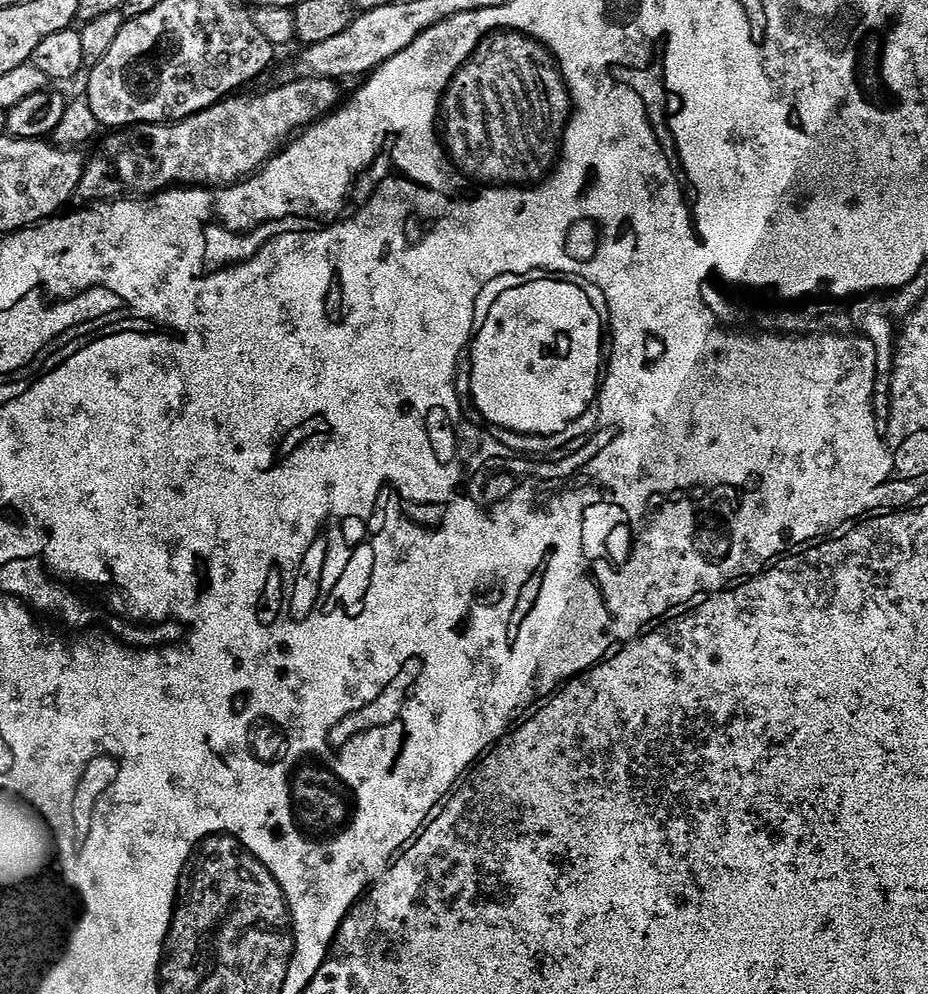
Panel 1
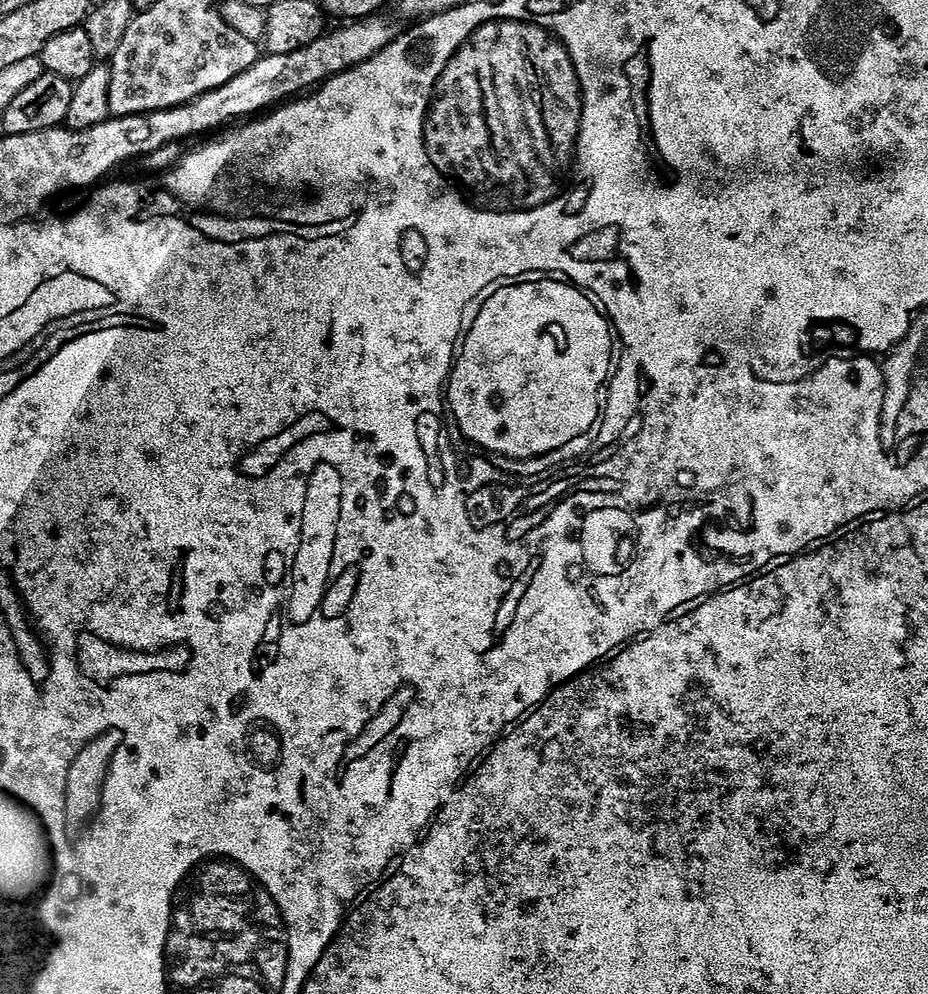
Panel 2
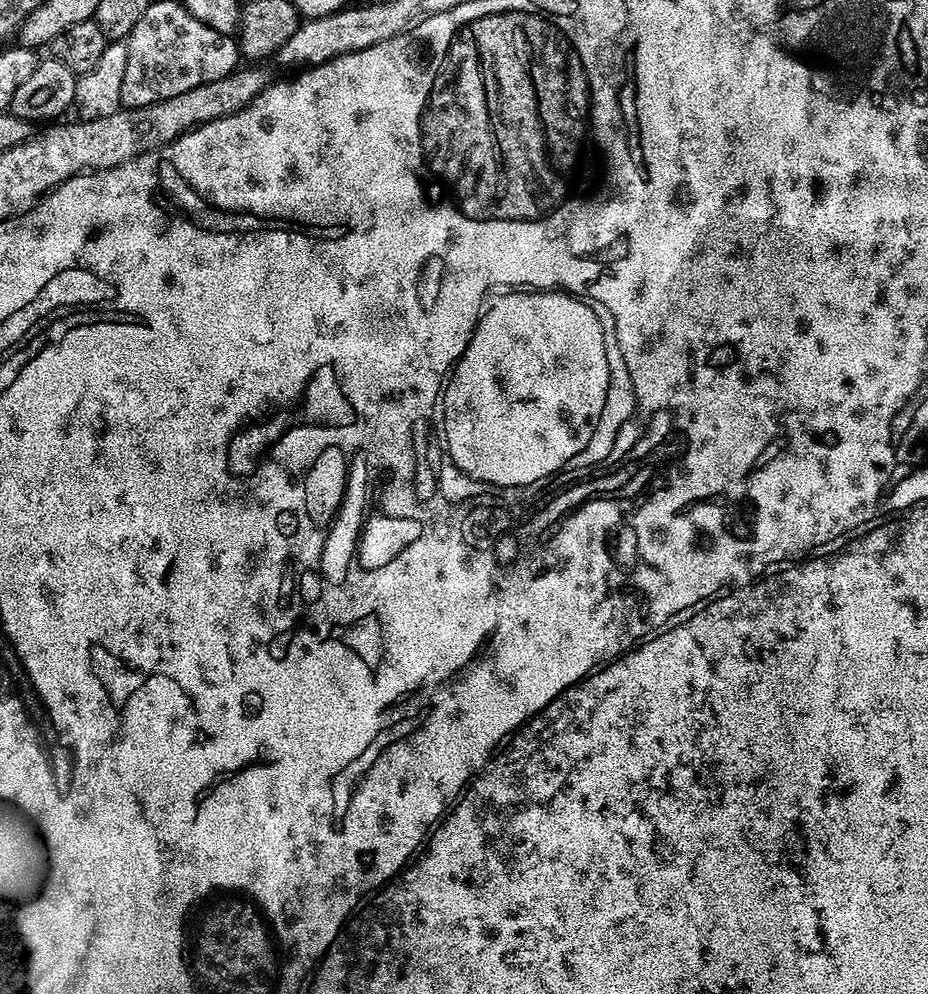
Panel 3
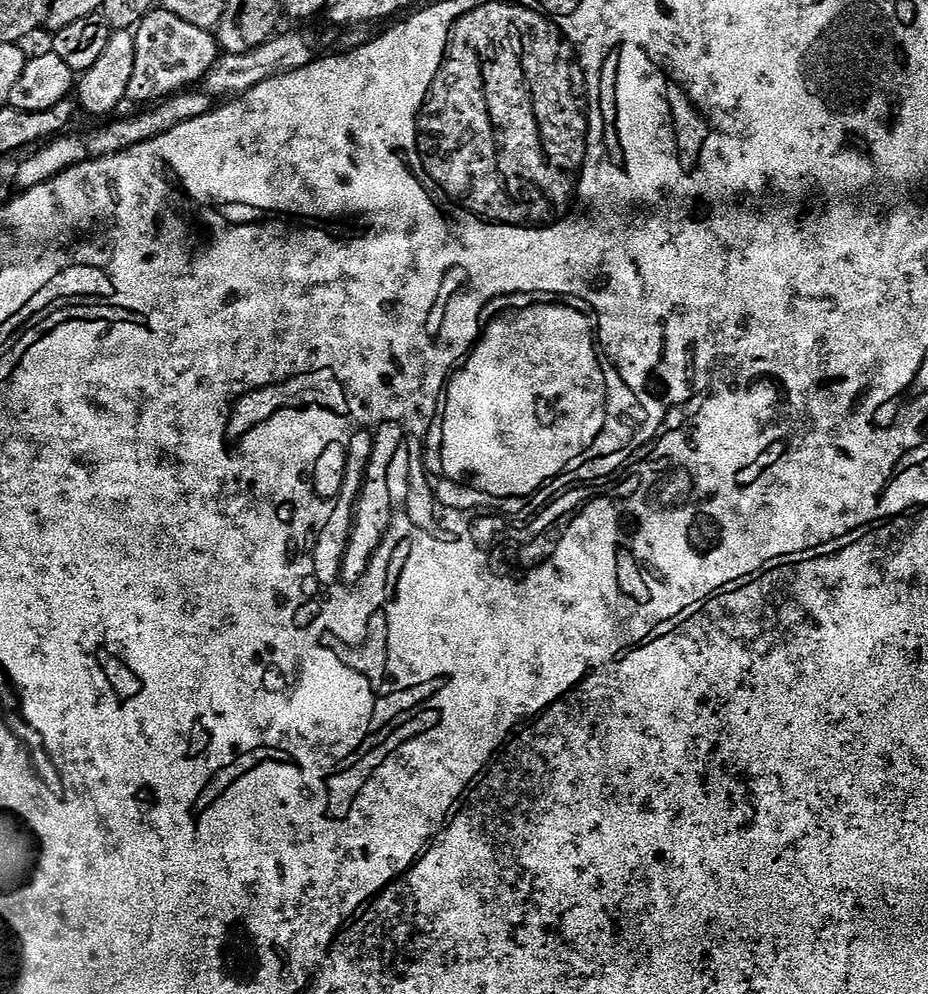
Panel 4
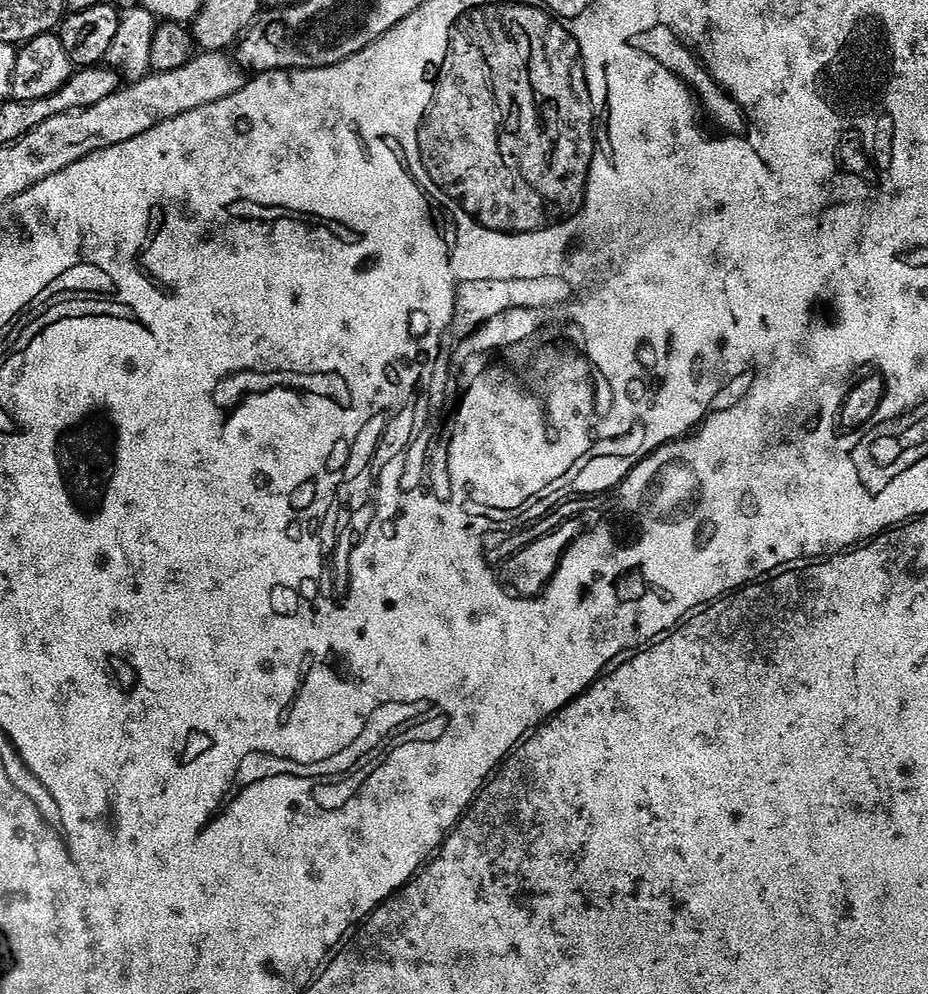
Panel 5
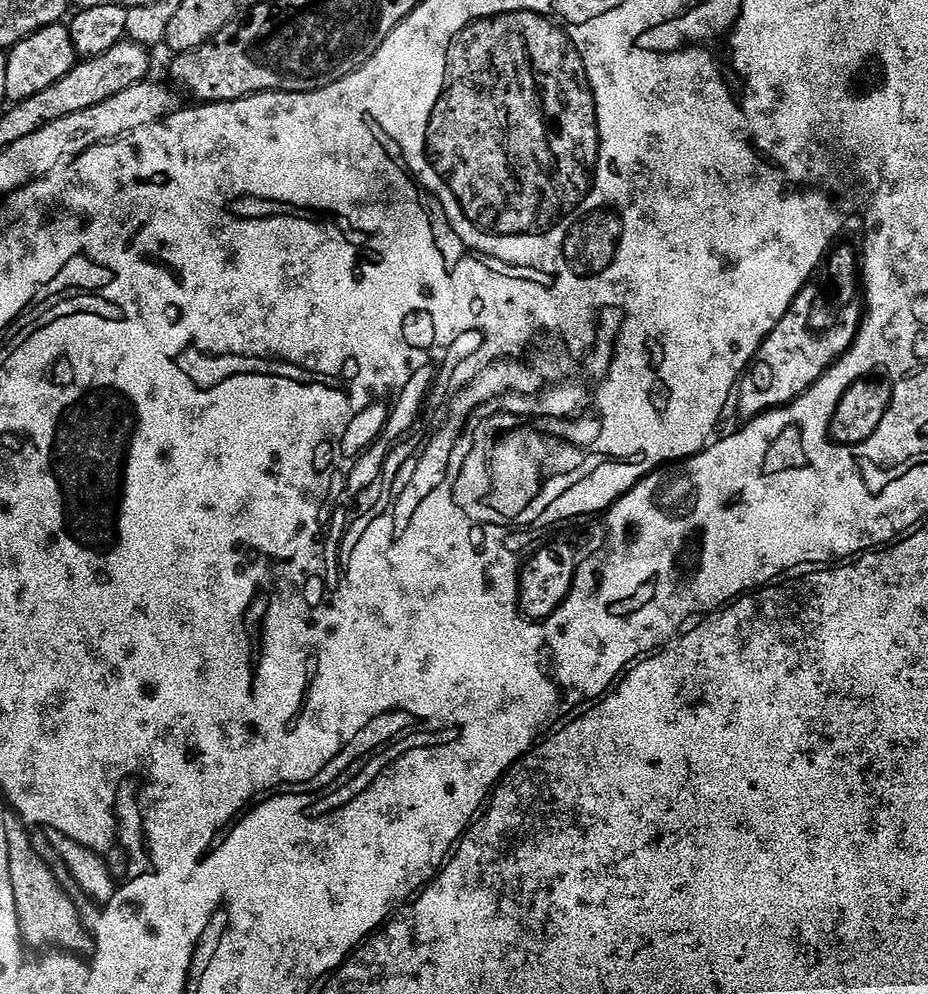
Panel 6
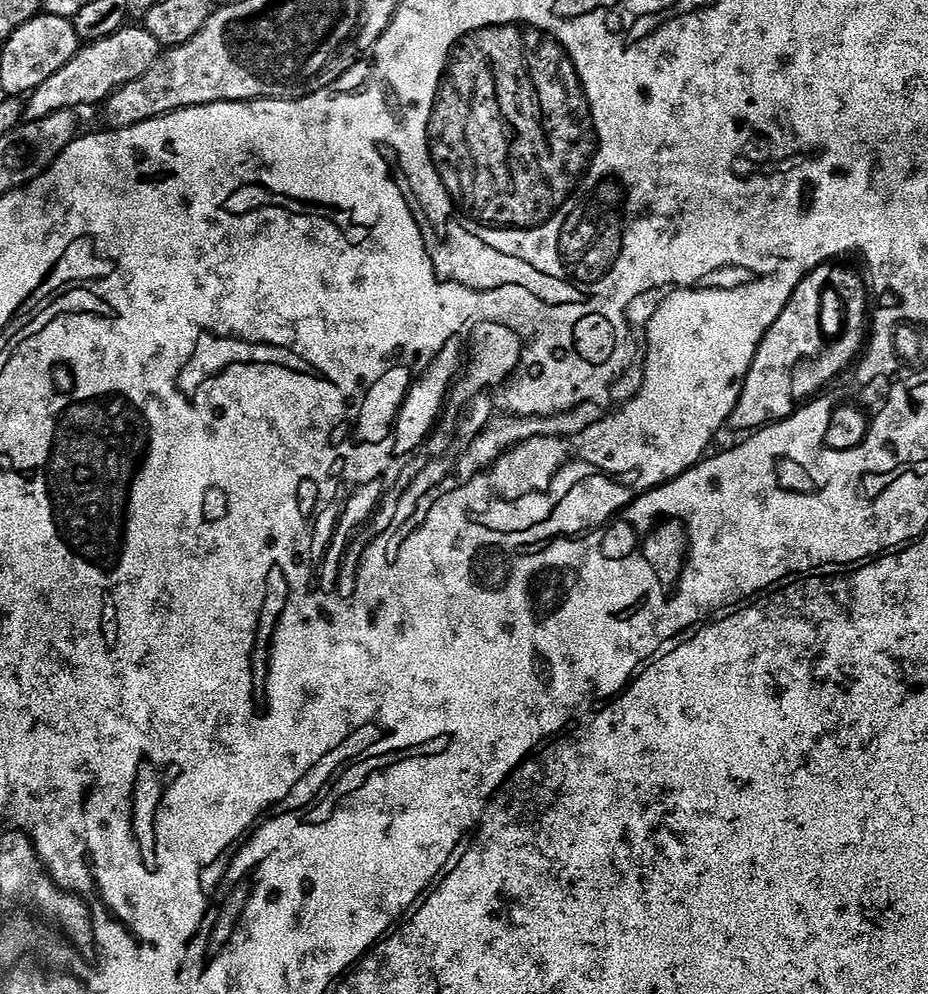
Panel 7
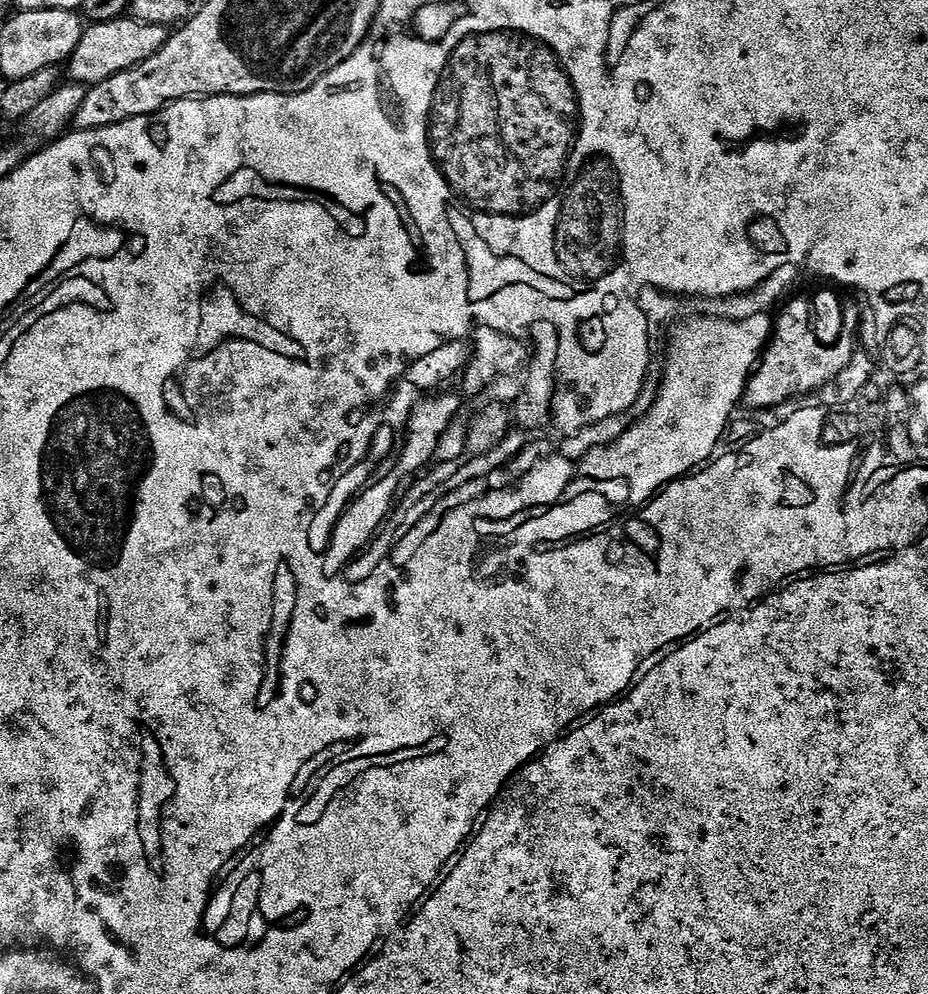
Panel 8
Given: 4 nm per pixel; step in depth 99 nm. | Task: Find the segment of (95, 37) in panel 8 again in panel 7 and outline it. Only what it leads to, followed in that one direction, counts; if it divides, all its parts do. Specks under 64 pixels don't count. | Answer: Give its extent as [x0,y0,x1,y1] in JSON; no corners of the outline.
[24,26,162,120]

